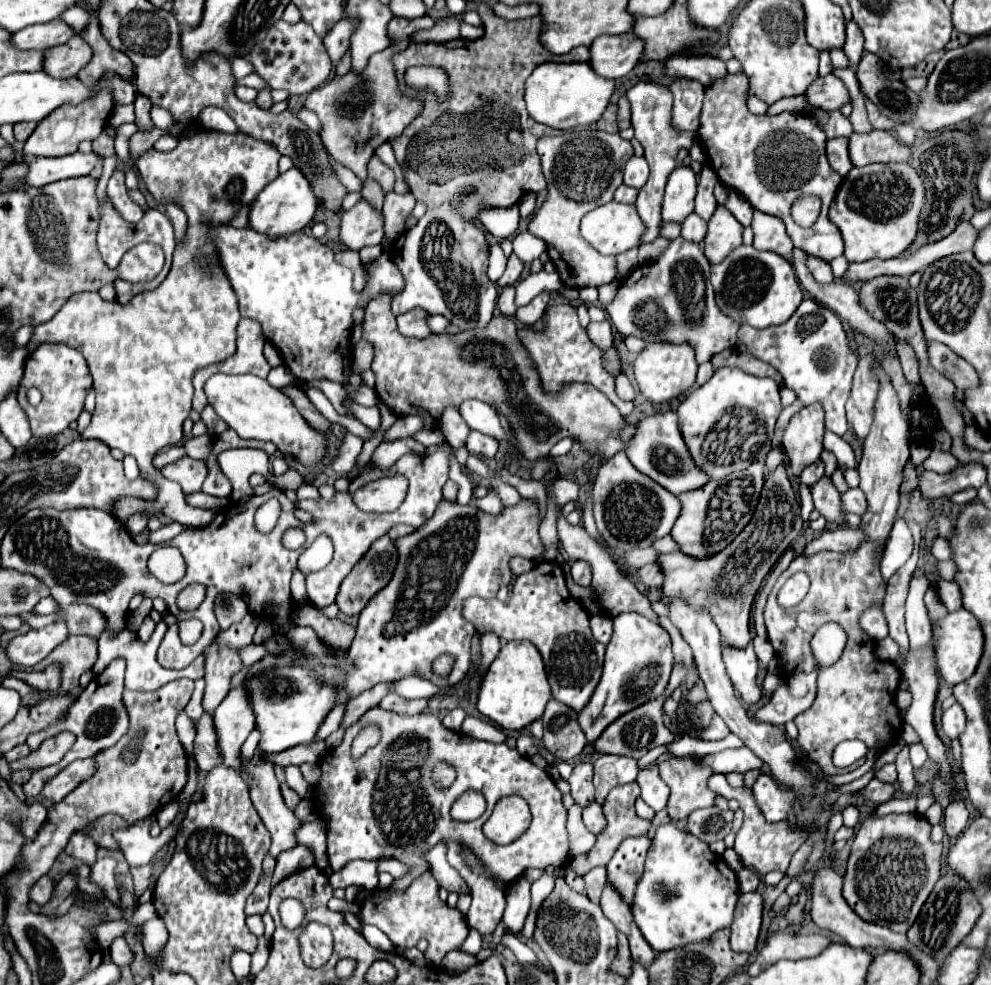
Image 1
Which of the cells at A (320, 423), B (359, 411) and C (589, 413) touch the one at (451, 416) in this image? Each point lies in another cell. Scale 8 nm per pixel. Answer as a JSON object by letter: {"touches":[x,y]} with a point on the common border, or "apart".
{"A":"apart","B":"apart","C":{"touches":[443,412]}}

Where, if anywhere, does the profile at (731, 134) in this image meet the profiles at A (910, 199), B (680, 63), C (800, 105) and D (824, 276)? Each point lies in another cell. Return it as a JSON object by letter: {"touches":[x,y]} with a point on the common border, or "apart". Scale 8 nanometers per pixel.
{"A":{"touches":[833,221]},"B":{"touches":[716,80]},"C":{"touches":[789,111]},"D":{"touches":[819,259]}}

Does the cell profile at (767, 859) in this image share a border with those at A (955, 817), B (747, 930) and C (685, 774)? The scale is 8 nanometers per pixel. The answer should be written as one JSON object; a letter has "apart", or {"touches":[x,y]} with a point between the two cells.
{"A":"apart","B":"apart","C":{"touches":[709,786]}}

